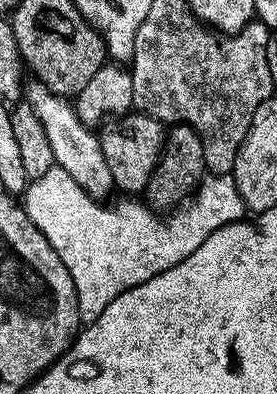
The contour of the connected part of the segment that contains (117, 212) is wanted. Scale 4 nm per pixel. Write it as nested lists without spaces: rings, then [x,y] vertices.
[[[56,167],[49,169],[47,175],[30,180],[23,194],[25,212],[39,232],[45,234],[51,247],[55,247],[67,271],[71,271],[71,279],[77,288],[77,306],[82,322],[85,323],[96,319],[120,293],[175,267],[180,261],[187,259],[187,255],[191,255],[191,251],[195,251],[195,247],[199,247],[199,243],[203,243],[207,235],[211,235],[219,227],[242,220],[247,213],[243,199],[229,175],[206,176],[198,184],[188,204],[168,215],[161,215],[161,218],[156,217],[158,214],[148,204],[140,205],[137,199],[121,200],[125,201],[119,202],[117,209],[104,209],[94,194],[79,187],[79,183],[75,183],[75,179],[67,175],[67,171]]]

